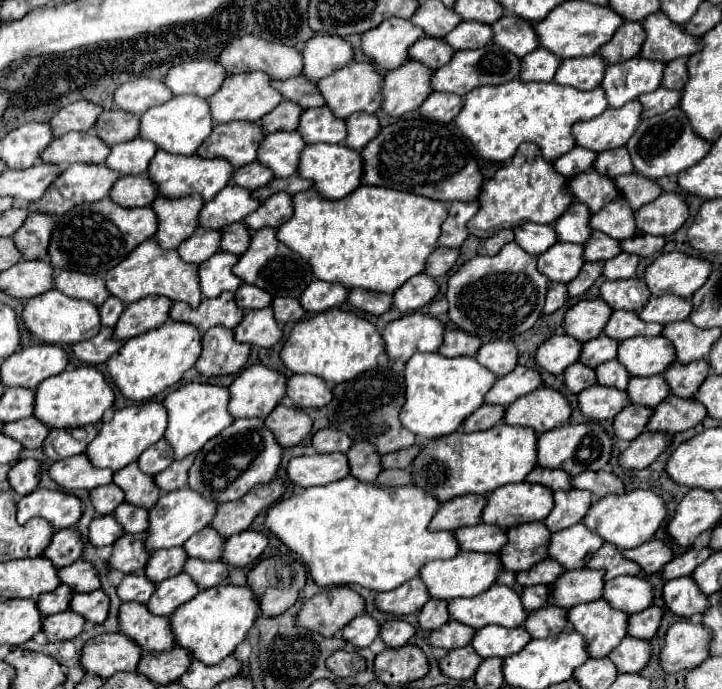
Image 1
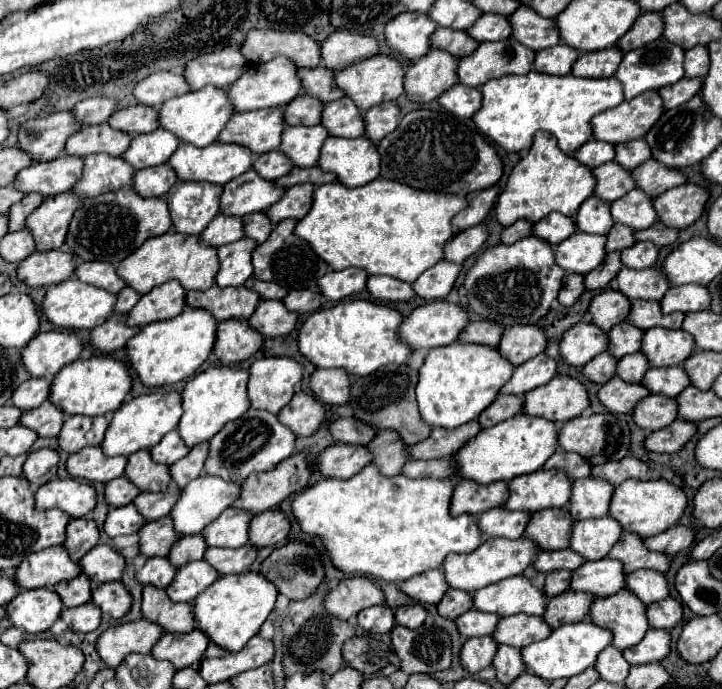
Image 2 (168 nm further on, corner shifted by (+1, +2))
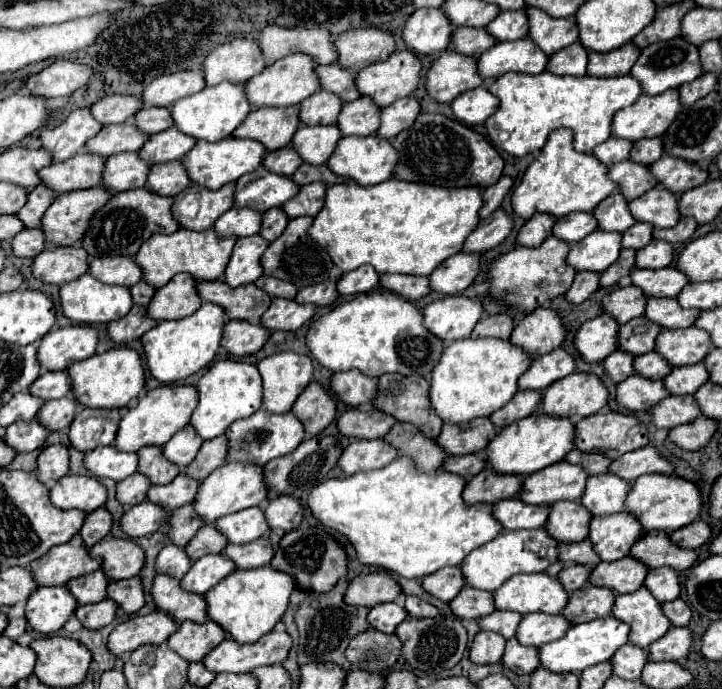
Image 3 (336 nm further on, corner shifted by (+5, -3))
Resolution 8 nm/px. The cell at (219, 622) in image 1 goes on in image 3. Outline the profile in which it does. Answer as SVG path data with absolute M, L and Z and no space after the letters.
M270 566L254 570L234 570L214 588L204 594L208 606L208 620L224 628L224 632L238 644L250 644L268 634L288 608L288 598L296 588L294 580Z

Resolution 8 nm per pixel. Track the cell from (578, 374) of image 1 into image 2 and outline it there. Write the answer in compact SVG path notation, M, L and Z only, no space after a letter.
M608 351L596 355L586 367L584 367L584 375L594 381L594 383L600 383L604 385L606 381L610 381L614 375L616 375L616 363L618 363L618 357L612 357Z

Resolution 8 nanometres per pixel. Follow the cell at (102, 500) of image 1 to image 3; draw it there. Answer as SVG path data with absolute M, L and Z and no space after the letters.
M136 472L136 474L132 474L132 476L128 476L128 478L118 482L118 486L116 486L116 500L122 506L136 506L136 504L146 500L148 486L152 486L148 482L148 478L144 478L142 474Z

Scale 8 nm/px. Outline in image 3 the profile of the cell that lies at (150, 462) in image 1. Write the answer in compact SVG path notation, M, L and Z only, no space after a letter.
M186 426L162 446L162 454L168 462L176 466L188 466L194 460L200 444L202 444L200 436L196 436L196 432L190 426Z

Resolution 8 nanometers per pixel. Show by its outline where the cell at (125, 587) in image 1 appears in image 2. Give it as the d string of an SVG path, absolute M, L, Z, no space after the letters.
M148 557L146 565L136 573L136 577L142 585L152 583L156 587L168 587L176 571L178 567L174 567L168 557Z

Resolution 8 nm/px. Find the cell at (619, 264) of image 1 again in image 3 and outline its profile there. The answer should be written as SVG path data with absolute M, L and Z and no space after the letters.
M652 240L648 246L636 252L636 268L664 268L672 262L672 244L664 240Z

